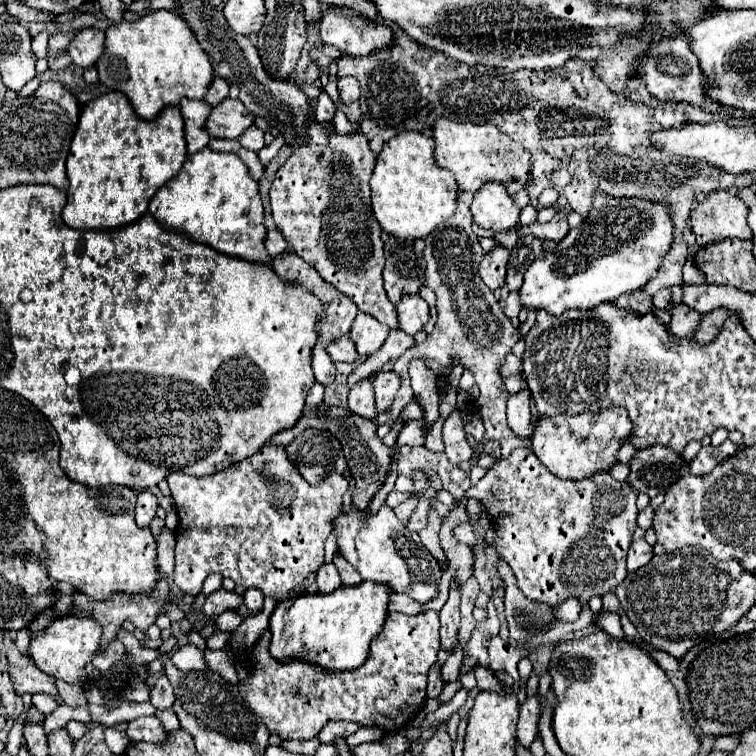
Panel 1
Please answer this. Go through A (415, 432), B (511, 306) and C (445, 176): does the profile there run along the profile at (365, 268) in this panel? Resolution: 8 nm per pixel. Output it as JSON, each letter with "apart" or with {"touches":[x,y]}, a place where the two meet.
{"A":"apart","B":"apart","C":{"touches":[370,197]}}

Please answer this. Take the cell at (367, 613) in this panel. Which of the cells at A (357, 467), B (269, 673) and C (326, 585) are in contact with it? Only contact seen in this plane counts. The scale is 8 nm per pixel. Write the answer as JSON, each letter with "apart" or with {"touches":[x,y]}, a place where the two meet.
{"A":"apart","B":{"touches":[320,666]},"C":{"touches":[330,593]}}

